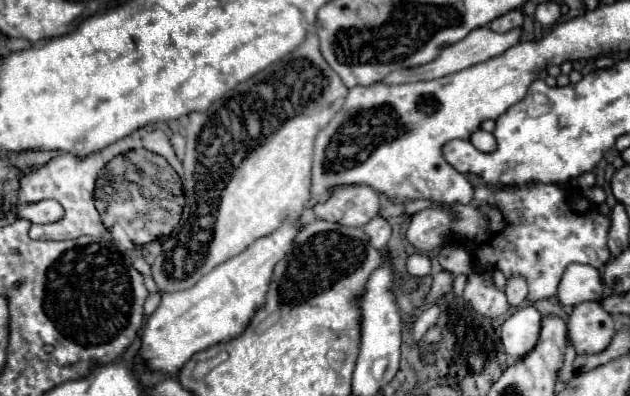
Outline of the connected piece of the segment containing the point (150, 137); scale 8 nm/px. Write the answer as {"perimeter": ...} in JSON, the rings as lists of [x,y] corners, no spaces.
{"perimeter":[[[143,127],[143,129],[137,129],[133,131],[129,137],[101,149],[101,151],[95,151],[87,157],[77,157],[73,153],[63,153],[55,159],[51,159],[49,163],[45,163],[41,169],[25,175],[21,179],[21,191],[19,191],[19,201],[33,201],[33,199],[57,199],[63,207],[65,207],[65,217],[53,225],[40,225],[32,224],[29,235],[35,240],[51,240],[61,241],[67,239],[77,239],[81,235],[99,235],[99,237],[111,237],[109,229],[103,225],[101,217],[99,217],[99,211],[95,209],[95,201],[93,201],[93,191],[95,191],[95,181],[97,181],[97,175],[101,173],[101,169],[117,155],[123,155],[131,149],[147,149],[147,151],[153,151],[161,157],[167,159],[167,163],[175,169],[180,178],[184,177],[183,165],[181,161],[177,159],[171,143],[169,143],[169,137],[165,135],[165,131],[161,129],[149,129],[149,127]]]}

